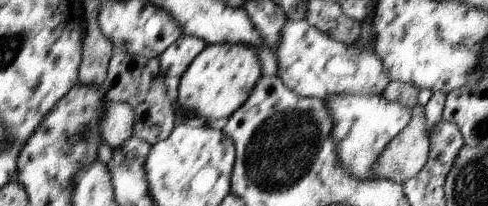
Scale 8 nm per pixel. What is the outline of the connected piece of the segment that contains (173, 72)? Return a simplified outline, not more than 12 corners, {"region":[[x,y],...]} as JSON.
{"region":[[181,35],[159,56],[172,96],[182,75],[206,46],[201,38]]}

